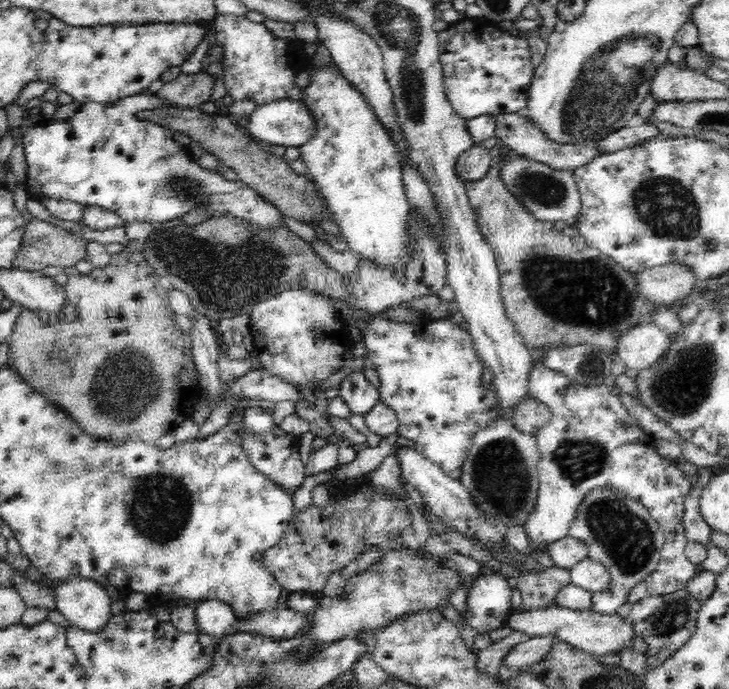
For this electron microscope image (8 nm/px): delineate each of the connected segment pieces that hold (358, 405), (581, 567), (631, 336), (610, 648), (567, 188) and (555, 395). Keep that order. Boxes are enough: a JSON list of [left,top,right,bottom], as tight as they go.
[[338,370,378,417],[569,557,610,592],[615,325,670,368],[507,606,634,658],[501,154,581,225],[524,364,698,604]]

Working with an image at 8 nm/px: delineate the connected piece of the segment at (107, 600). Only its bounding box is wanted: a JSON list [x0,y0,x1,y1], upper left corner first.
[54,575,116,631]

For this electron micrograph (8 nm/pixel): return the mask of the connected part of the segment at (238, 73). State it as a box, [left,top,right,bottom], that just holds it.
[212,13,297,106]

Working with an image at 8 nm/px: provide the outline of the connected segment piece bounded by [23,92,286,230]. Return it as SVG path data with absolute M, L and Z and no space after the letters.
M144 92L142 94L137 94L136 96L128 96L126 98L115 100L111 103L99 103L99 102L87 102L83 104L80 109L69 118L50 120L46 125L36 124L29 131L26 131L23 134L23 148L25 149L25 158L26 163L28 164L28 175L24 182L25 189L28 193L28 196L33 198L38 202L42 200L56 200L56 201L70 201L81 205L82 207L92 207L98 206L99 208L108 210L112 213L115 213L119 217L120 225L124 227L130 222L150 222L152 224L159 224L162 222L174 220L174 218L180 218L183 214L186 214L188 211L192 210L195 206L207 206L209 208L210 214L212 217L217 217L220 215L230 215L236 216L242 221L248 221L254 225L258 225L264 230L272 230L275 227L279 226L279 223L286 225L282 222L281 216L282 213L278 211L278 208L272 205L266 199L262 199L260 195L254 193L254 190L248 188L242 181L238 181L238 178L225 176L224 174L219 175L214 170L209 171L203 169L199 166L198 160L194 158L190 153L187 147L182 147L176 140L174 140L174 132L166 127L156 125L155 122L150 122L149 120L139 119L137 117L138 111L143 111L146 109L163 109L164 107L178 107L178 106L169 106L167 102L164 102L160 97L152 94L150 92Z

